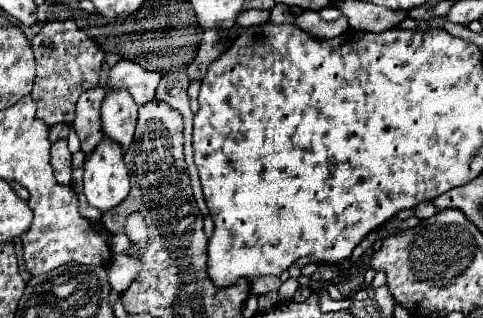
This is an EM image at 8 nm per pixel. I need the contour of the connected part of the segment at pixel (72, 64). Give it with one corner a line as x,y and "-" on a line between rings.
71,19
45,23
43,29
31,39
31,49
37,61
37,75
31,91
31,97
37,103
37,119
45,121
47,125
71,125
79,93
95,87
99,81
99,69
105,57
103,51

